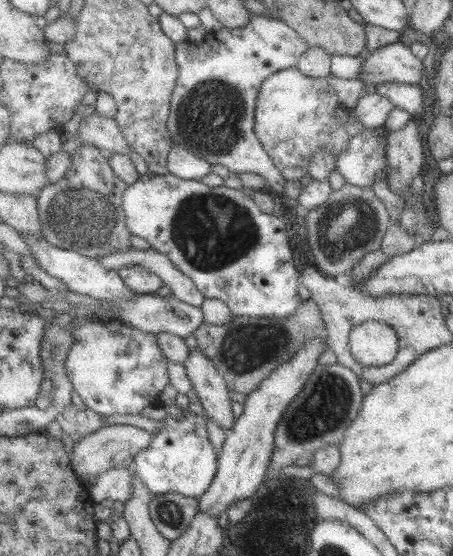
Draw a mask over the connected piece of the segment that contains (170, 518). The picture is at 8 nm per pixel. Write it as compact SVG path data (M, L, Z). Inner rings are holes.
M176 492L155 495L152 515L159 530L169 539L181 538L198 517L201 499Z

